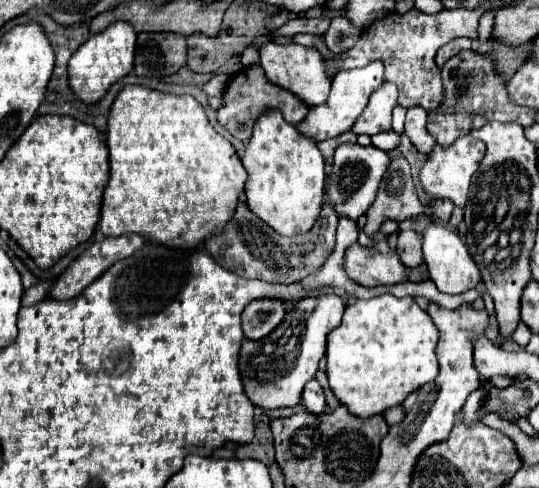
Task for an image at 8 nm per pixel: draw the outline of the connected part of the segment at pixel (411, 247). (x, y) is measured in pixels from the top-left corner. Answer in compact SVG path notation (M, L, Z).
M404 230L398 234L398 248L396 248L400 260L408 268L416 268L424 262L422 258L422 234L414 230Z

